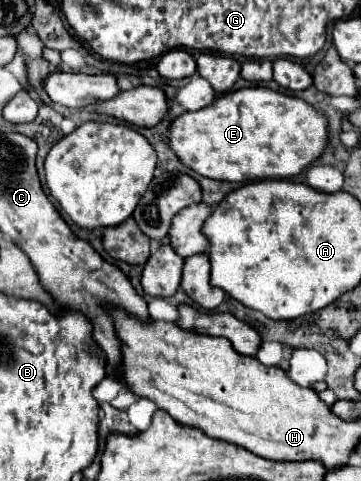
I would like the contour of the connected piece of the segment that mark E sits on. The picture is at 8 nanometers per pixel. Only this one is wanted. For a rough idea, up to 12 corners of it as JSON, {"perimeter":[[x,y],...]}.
{"perimeter":[[268,87],[172,121],[170,147],[220,181],[288,179],[328,117]]}

